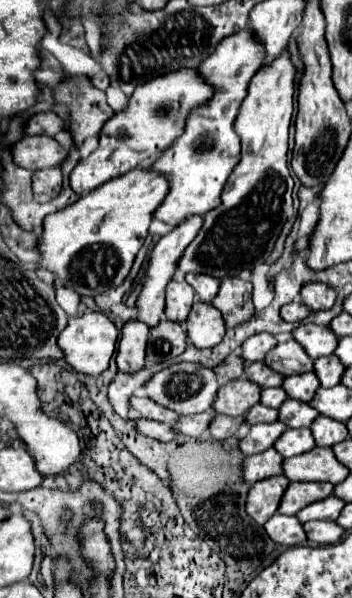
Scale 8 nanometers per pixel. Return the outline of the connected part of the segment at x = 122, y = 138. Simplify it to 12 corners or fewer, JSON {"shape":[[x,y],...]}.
{"shape":[[198,68],[140,84],[70,174],[86,196],[184,132],[214,94]]}

